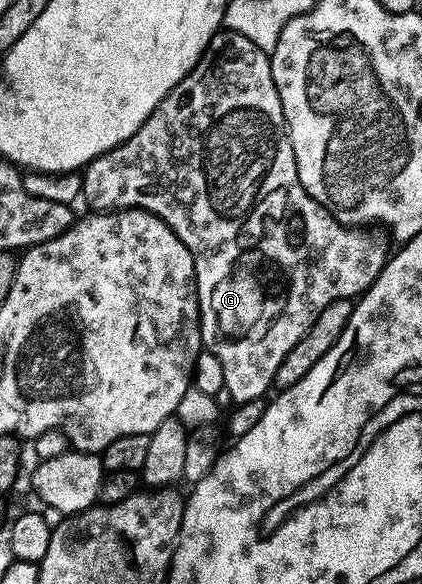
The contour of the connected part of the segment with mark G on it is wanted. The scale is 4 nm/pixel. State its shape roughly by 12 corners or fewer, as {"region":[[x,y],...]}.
{"region":[[222,29],[80,175],[191,252],[265,398],[387,253],[301,186],[270,55]]}

